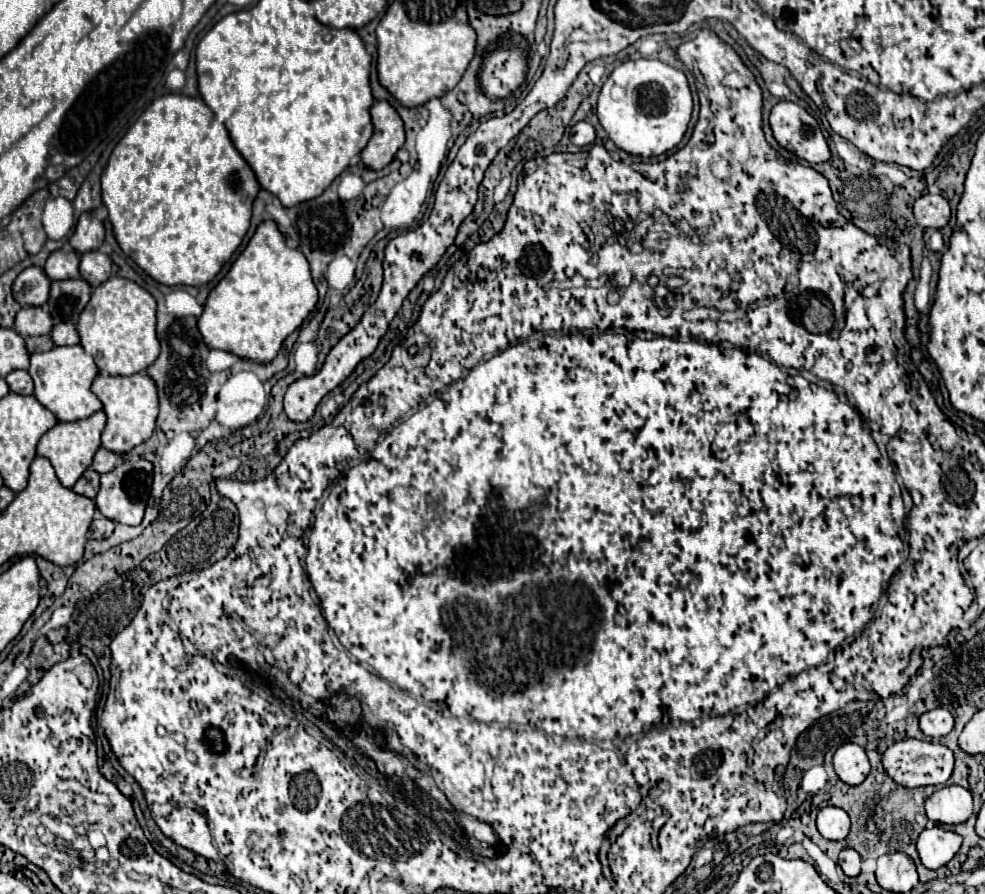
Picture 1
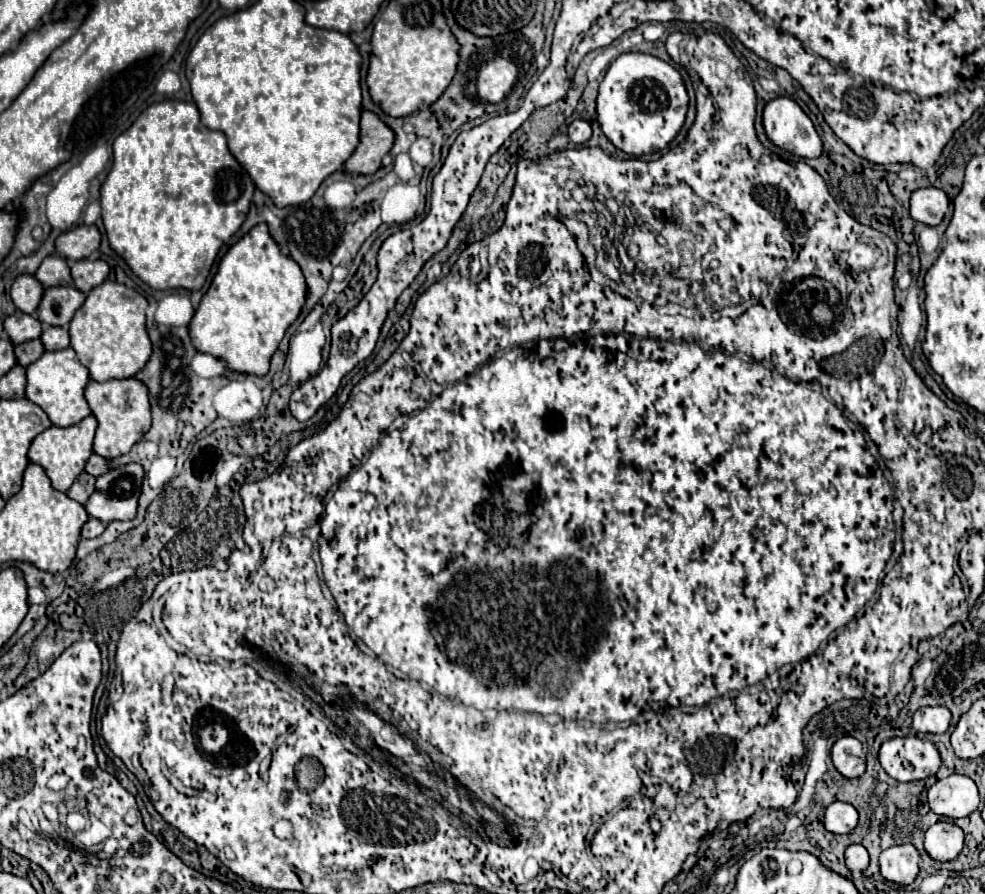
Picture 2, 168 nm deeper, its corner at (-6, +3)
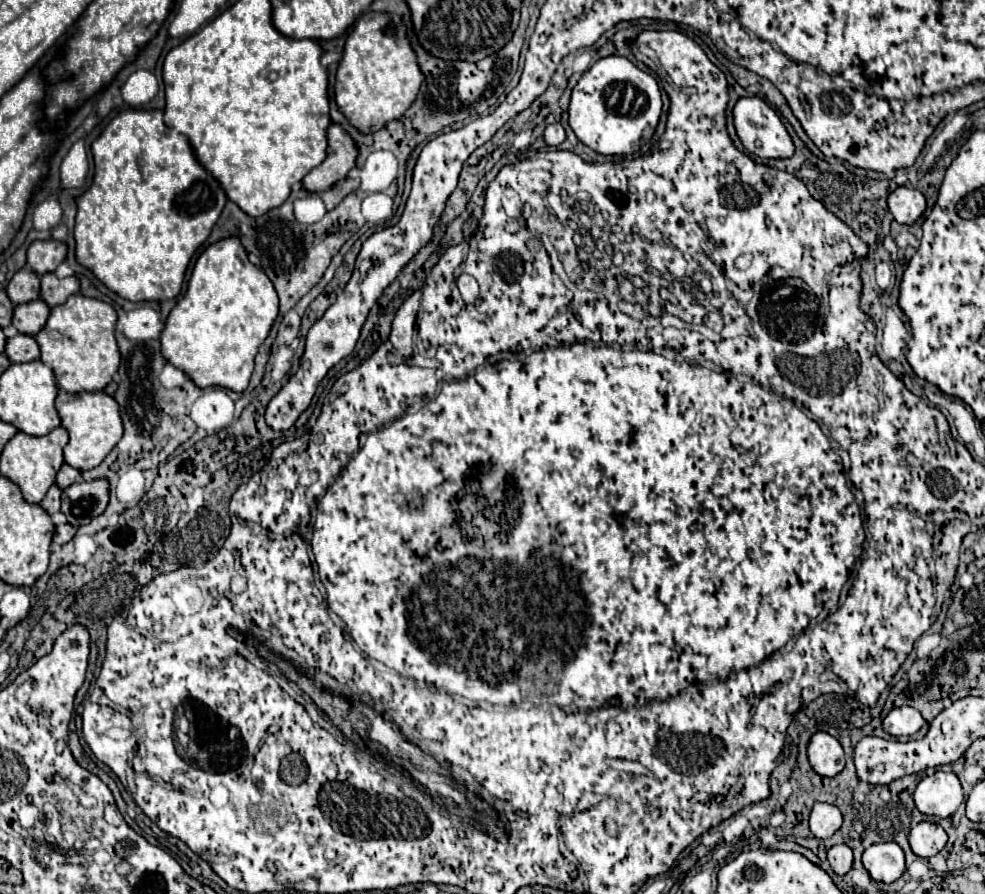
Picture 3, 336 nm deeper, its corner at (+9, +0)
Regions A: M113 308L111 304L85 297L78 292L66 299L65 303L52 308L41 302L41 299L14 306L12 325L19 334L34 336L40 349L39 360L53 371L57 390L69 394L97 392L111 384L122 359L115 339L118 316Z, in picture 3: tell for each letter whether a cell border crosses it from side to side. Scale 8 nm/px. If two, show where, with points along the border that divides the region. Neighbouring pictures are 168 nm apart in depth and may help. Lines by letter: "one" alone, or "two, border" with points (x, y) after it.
A: two, border (50, 308), (44, 325), (33, 335)

